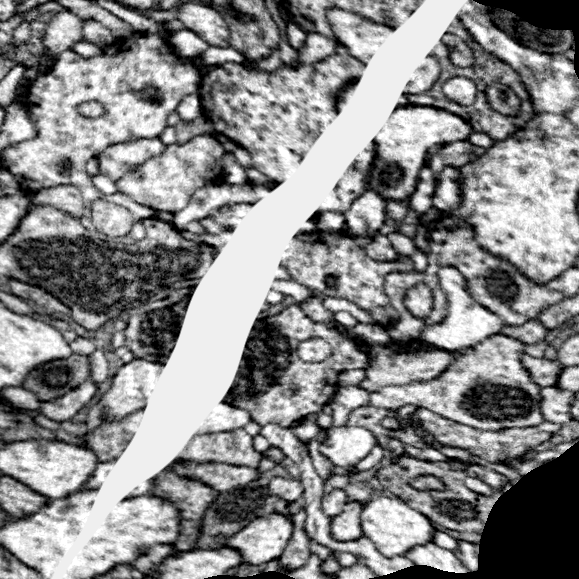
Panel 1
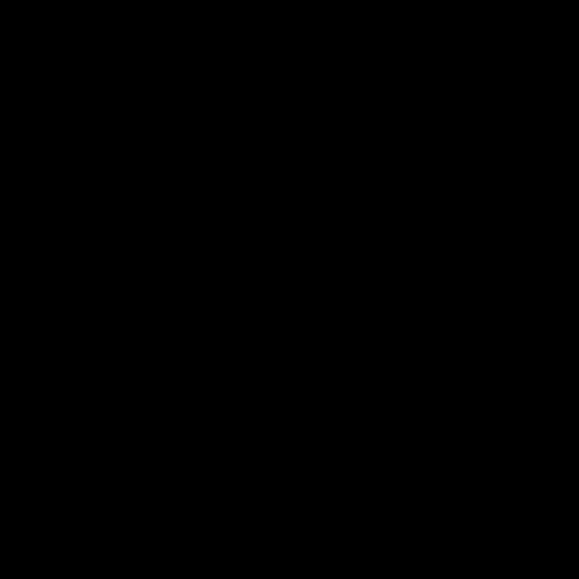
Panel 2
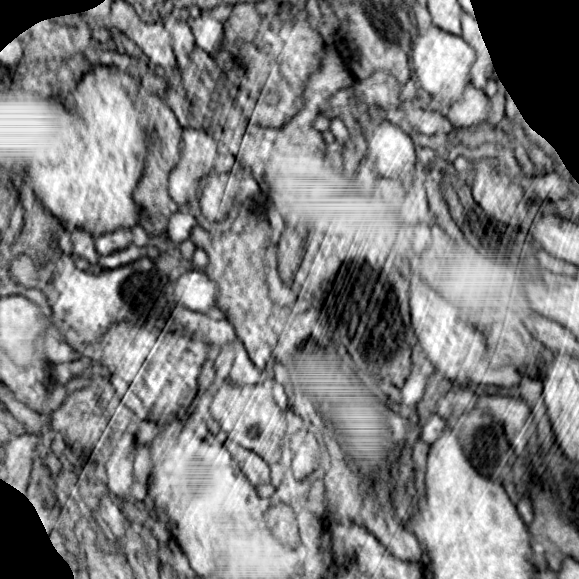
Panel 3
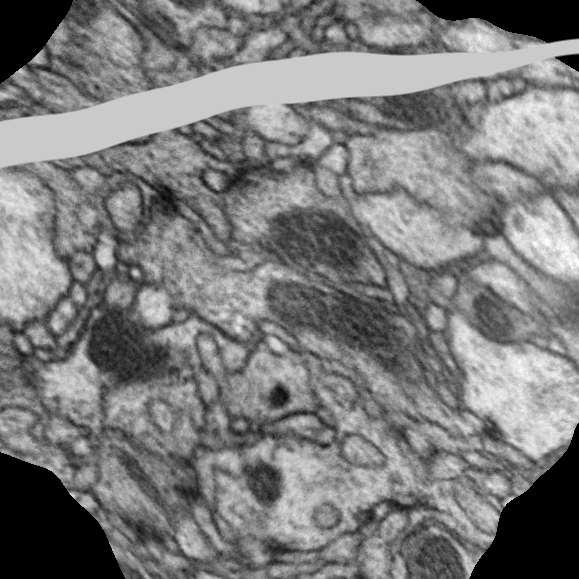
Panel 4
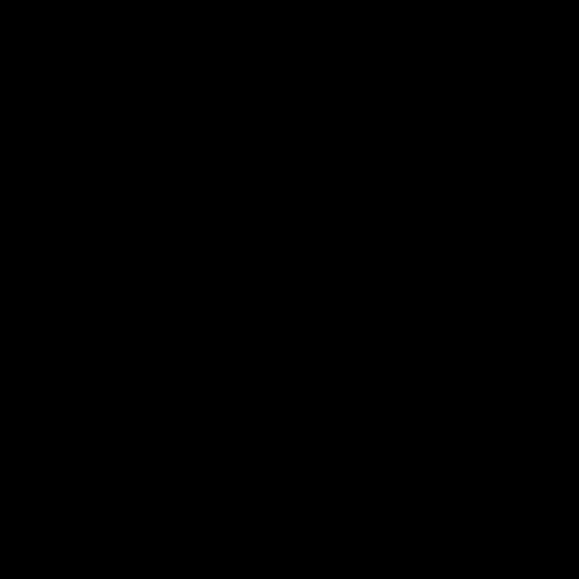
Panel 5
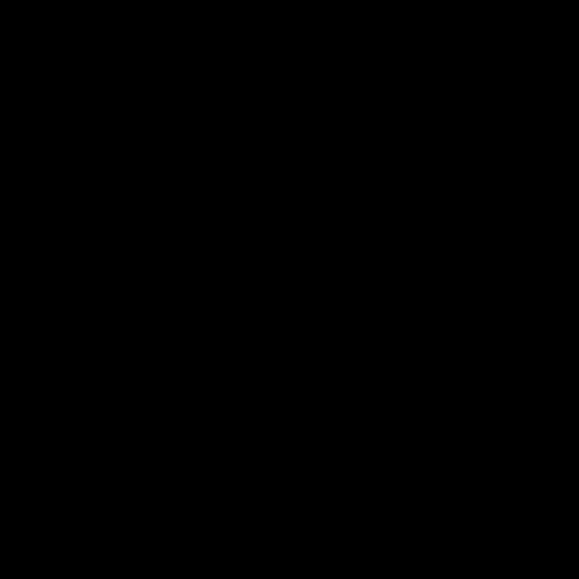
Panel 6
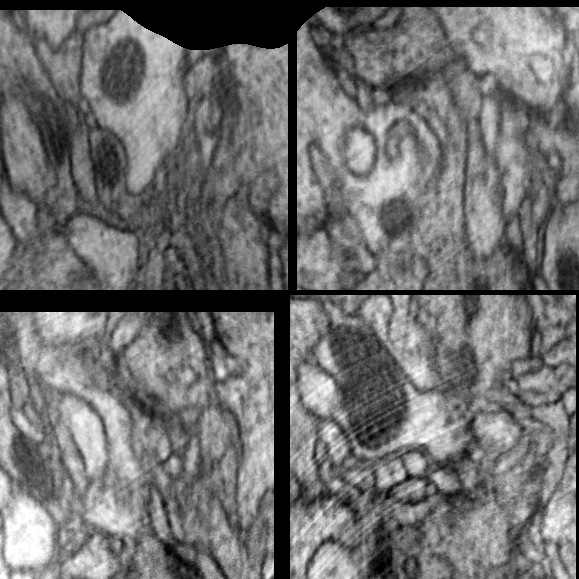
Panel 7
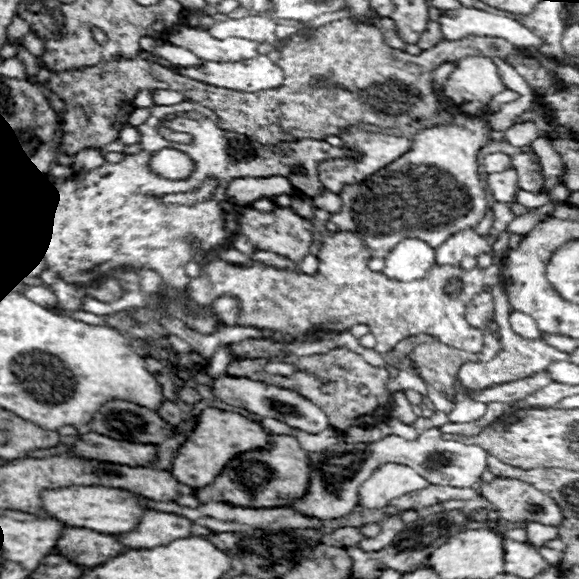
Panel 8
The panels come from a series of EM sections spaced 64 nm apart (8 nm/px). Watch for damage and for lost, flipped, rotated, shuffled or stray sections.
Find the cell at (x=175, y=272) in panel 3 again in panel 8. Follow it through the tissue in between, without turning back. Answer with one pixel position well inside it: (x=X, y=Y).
(x=452, y=252)

